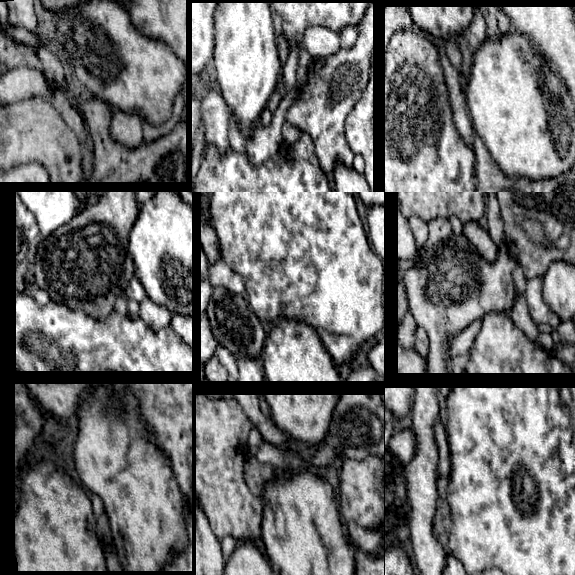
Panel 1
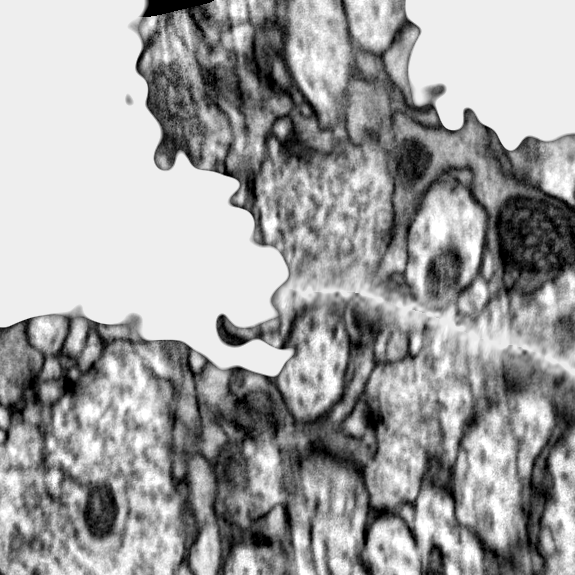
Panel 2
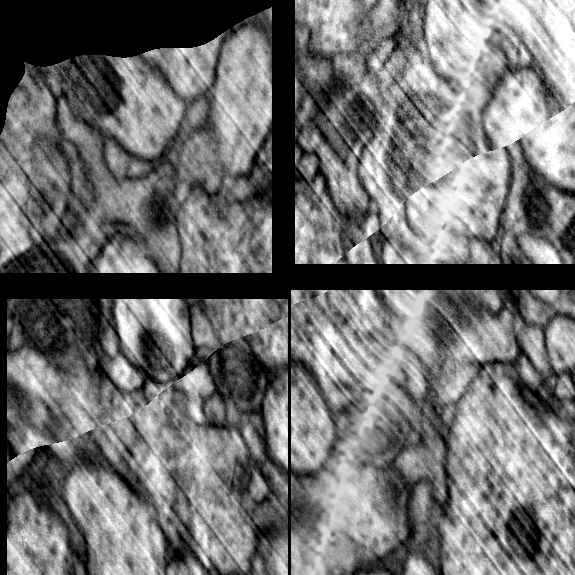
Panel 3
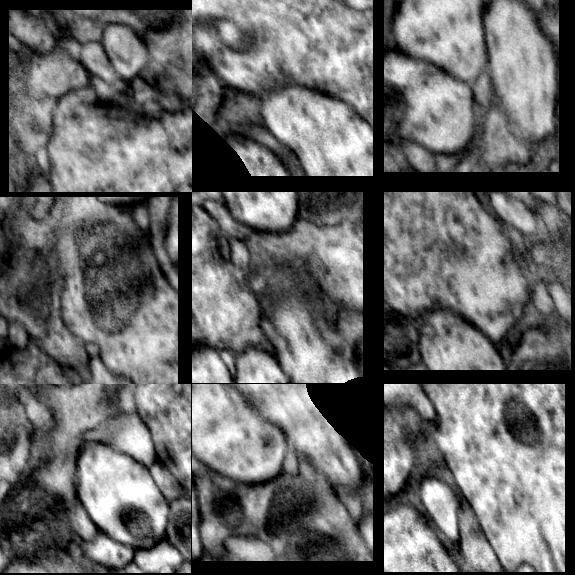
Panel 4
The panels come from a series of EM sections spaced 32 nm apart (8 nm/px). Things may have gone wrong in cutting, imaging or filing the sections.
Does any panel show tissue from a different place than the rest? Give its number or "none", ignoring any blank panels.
none

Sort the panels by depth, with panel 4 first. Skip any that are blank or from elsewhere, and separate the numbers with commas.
4, 3, 2, 1

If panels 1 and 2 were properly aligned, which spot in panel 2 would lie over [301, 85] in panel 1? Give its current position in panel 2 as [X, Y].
[265, 81]

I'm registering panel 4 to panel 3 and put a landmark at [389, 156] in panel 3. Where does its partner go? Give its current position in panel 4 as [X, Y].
[88, 296]

